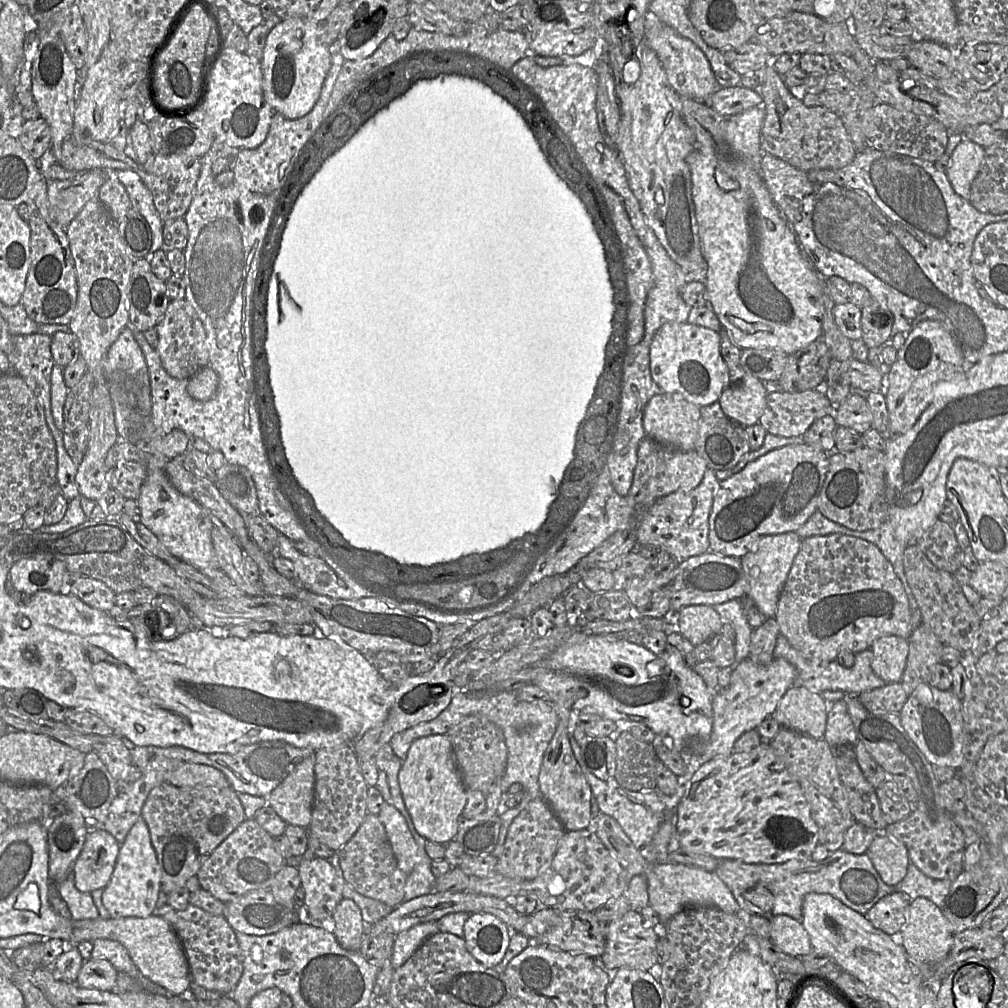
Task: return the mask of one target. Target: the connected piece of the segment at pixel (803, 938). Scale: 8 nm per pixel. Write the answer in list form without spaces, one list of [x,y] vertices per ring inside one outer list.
[[[777,915],[770,920],[770,938],[782,952],[802,957],[810,953],[812,945],[801,921],[787,915]]]

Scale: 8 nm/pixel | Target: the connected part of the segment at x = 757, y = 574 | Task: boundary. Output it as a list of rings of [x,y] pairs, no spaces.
[[[797,532],[763,536],[756,545],[740,558],[747,579],[747,595],[767,618],[775,618],[780,593],[793,562],[800,550],[802,539]]]

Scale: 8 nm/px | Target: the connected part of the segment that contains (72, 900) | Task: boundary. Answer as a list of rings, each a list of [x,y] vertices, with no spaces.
[[[70,873],[64,881],[57,884],[57,887],[58,894],[67,903],[71,912],[71,919],[81,920],[100,918],[92,894],[90,892],[81,892],[76,888],[73,873]]]

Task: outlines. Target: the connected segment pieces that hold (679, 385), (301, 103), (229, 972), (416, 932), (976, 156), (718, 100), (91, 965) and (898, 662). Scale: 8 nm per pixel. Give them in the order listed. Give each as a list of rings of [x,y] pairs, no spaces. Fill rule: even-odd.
[[[668,322],[657,330],[650,345],[650,371],[664,393],[680,394],[698,407],[718,402],[723,390],[730,386],[728,367],[720,353],[719,333],[689,322]]]
[[[301,18],[280,21],[268,33],[261,59],[265,100],[288,119],[308,114],[317,102],[331,67],[331,45],[323,42],[322,22]]]
[[[189,904],[184,910],[177,911],[177,920],[173,928],[181,941],[190,969],[191,981],[208,990],[229,994],[237,986],[242,973],[242,953],[236,937],[236,931],[224,915],[213,915],[202,908]]]
[[[425,922],[399,933],[393,945],[392,967],[396,969],[403,965],[427,938],[438,932],[436,922]]]
[[[963,140],[955,148],[946,171],[954,191],[969,200],[971,184],[984,160],[985,148],[971,140]]]
[[[741,84],[735,87],[721,87],[707,100],[710,107],[725,117],[762,105],[762,102],[763,97],[757,90]]]
[[[107,959],[84,960],[76,980],[80,987],[111,991],[114,989],[118,971]]]
[[[885,635],[874,641],[871,667],[887,684],[901,682],[909,652],[908,639]]]

